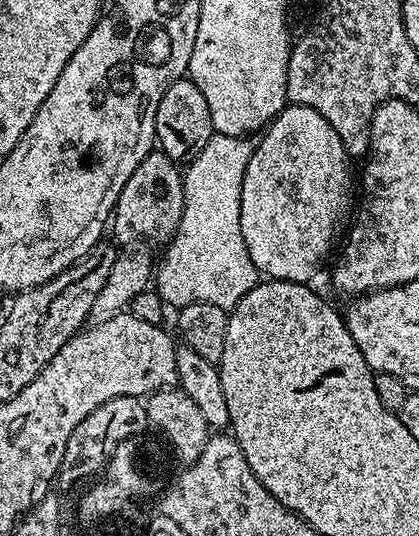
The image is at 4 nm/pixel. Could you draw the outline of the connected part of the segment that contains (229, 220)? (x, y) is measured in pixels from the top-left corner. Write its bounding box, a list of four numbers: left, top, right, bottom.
[155,135,259,310]

